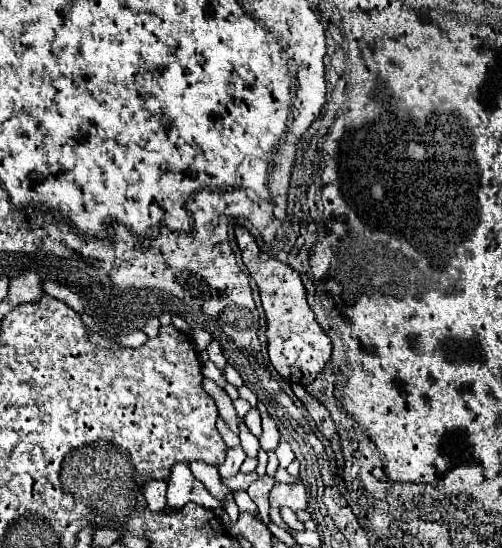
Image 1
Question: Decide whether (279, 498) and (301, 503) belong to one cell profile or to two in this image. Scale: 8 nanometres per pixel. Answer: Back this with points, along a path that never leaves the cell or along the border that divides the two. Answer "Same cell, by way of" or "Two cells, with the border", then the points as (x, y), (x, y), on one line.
Same cell, by way of (290, 499)

